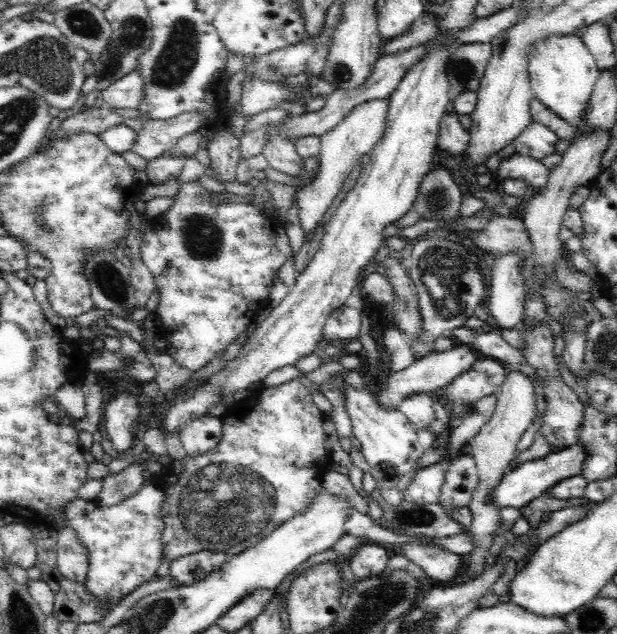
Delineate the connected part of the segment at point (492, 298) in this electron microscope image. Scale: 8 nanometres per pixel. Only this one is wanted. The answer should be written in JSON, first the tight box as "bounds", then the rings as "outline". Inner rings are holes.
{"bounds":[484,254,525,332],"outline":[[[505,254],[490,262],[491,287],[484,304],[489,309],[489,324],[499,332],[513,329],[524,317],[525,284],[519,263],[517,254]]]}

